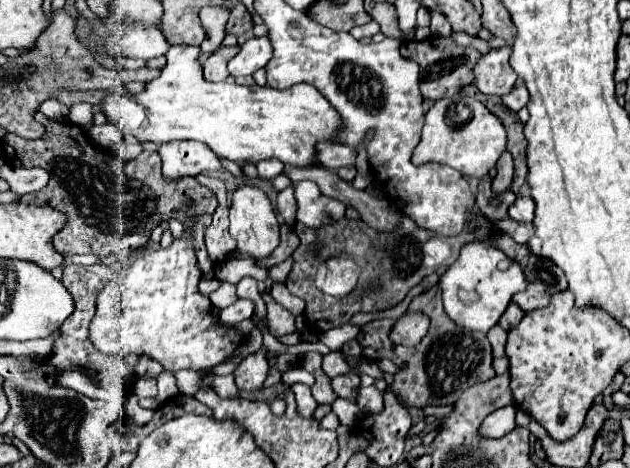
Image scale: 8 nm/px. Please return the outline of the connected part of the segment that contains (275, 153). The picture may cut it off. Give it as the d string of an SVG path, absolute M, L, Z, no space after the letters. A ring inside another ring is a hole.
M173 45L165 53L167 65L163 67L161 75L145 85L141 95L131 95L123 87L107 97L101 103L101 111L107 115L111 123L115 123L123 133L137 137L139 141L151 143L165 143L171 139L193 139L207 143L219 157L231 159L235 163L257 163L263 159L279 159L283 165L321 165L317 161L317 143L333 141L343 129L343 119L337 109L311 85L299 83L285 91L277 91L271 87L259 85L237 85L237 83L209 83L203 79L201 65L197 63L199 47L193 45Z

